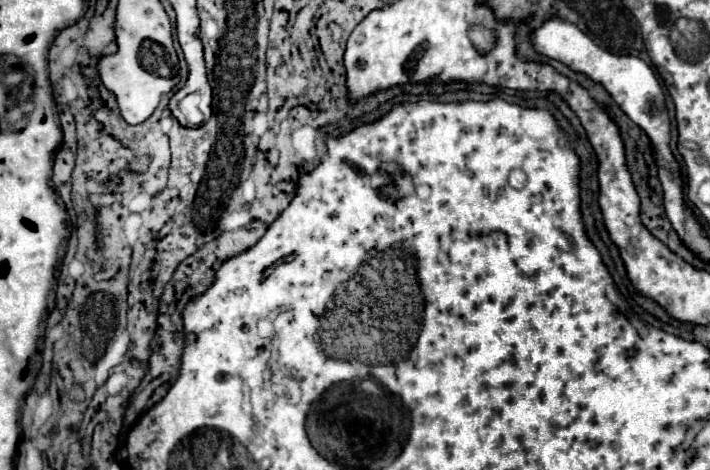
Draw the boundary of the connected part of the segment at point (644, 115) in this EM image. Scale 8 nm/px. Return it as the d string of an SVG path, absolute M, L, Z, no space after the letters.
M547 17L539 29L531 31L531 45L539 55L545 55L549 59L555 59L569 69L587 75L595 83L603 85L609 95L615 99L615 103L625 111L625 115L637 123L651 139L653 145L653 157L657 161L657 173L663 187L663 207L665 213L677 231L679 239L685 239L685 219L687 215L693 215L691 209L685 205L683 199L683 179L681 179L681 165L673 157L669 141L671 141L671 121L665 107L665 95L663 89L653 73L653 69L639 57L633 55L611 55L609 51L597 47L577 25L569 25L569 21L561 21L561 17Z

